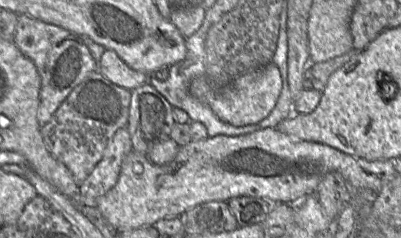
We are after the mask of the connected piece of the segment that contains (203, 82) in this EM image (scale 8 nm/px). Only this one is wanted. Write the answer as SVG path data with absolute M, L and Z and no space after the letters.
M273 62L237 77L222 89L214 88L206 76L193 79L189 86L192 96L208 104L219 119L233 126L253 125L261 122L276 106L281 90L282 76Z

